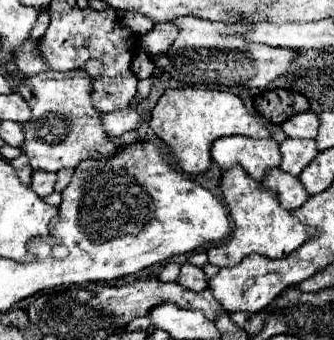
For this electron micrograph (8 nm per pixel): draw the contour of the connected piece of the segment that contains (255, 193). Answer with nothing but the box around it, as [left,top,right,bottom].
[208,165,314,267]

